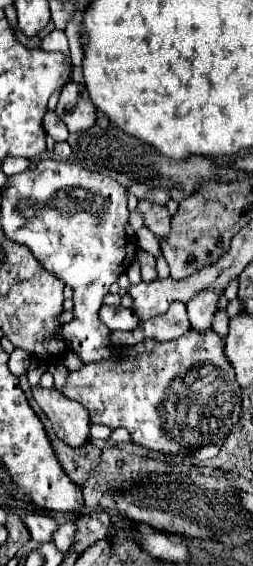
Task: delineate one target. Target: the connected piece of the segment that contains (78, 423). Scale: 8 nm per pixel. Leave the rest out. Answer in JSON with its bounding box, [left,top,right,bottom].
[33,388,89,446]

